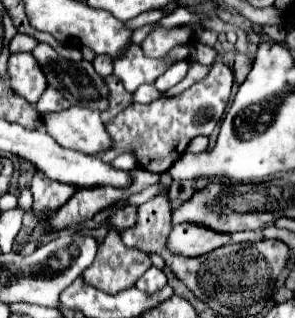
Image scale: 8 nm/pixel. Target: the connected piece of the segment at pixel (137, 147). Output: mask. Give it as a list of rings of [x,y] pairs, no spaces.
[[[215,61],[211,69],[217,69],[217,73],[211,71],[207,77],[177,97],[161,97],[147,105],[129,105],[117,113],[109,123],[105,123],[105,131],[111,137],[113,147],[97,153],[97,157],[105,163],[111,163],[117,155],[131,153],[141,169],[151,173],[165,173],[185,153],[185,147],[193,137],[211,135],[215,123],[221,119],[228,106],[233,87],[233,71],[221,61]]]

